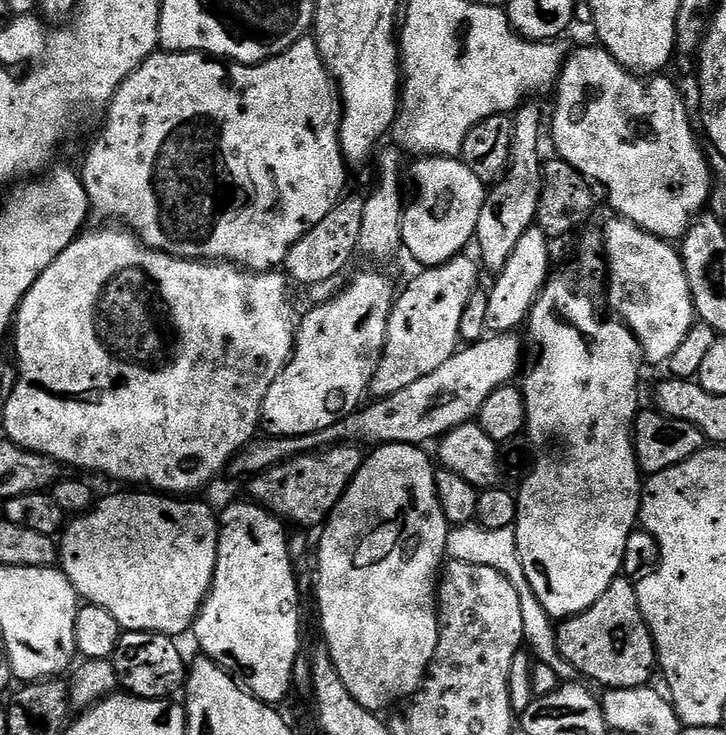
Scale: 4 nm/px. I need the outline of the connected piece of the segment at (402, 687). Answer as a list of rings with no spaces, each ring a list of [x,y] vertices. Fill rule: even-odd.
[[[382,444],[367,453],[363,466],[350,482],[344,497],[337,502],[336,508],[328,516],[320,536],[320,553],[316,556],[316,604],[320,607],[320,628],[324,631],[323,643],[334,658],[334,666],[354,702],[358,702],[367,712],[383,713],[383,708],[391,704],[399,705],[416,695],[432,659],[436,657],[436,647],[440,637],[440,617],[438,615],[438,573],[446,560],[446,538],[449,522],[442,514],[440,499],[436,493],[437,469],[432,468],[432,460],[424,453],[423,447],[414,444]]]

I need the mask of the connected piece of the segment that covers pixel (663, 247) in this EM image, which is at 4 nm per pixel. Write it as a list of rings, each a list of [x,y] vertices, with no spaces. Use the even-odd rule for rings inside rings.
[[[612,218],[604,228],[604,252],[609,306],[635,334],[636,340],[640,343],[643,359],[649,360],[652,364],[663,365],[675,350],[682,346],[697,319],[696,308],[692,305],[690,282],[686,278],[686,270],[679,251],[669,241],[659,240],[654,234],[634,226],[629,220]]]

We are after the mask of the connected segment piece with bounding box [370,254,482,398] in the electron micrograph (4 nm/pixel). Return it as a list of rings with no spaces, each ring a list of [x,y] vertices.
[[[461,254],[448,260],[445,264],[439,264],[437,268],[424,268],[408,284],[404,293],[395,297],[392,305],[392,313],[388,319],[388,337],[384,343],[384,355],[380,358],[380,365],[372,379],[371,395],[376,398],[393,396],[398,390],[406,390],[413,382],[418,382],[426,374],[434,374],[446,358],[453,356],[461,343],[459,323],[462,321],[463,311],[473,292],[477,291],[476,284],[482,277],[482,268],[475,259],[468,254]]]

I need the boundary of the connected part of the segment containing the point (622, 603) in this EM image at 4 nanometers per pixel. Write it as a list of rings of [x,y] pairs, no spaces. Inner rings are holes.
[[[617,578],[610,582],[606,594],[602,594],[602,598],[594,602],[594,606],[576,616],[568,617],[556,629],[558,650],[562,658],[566,658],[566,662],[570,662],[572,669],[579,675],[581,672],[582,675],[589,676],[594,683],[605,684],[603,687],[608,690],[645,687],[651,681],[648,679],[651,678],[652,671],[655,668],[657,671],[658,668],[658,644],[640,612],[636,585],[631,579],[624,579]]]

